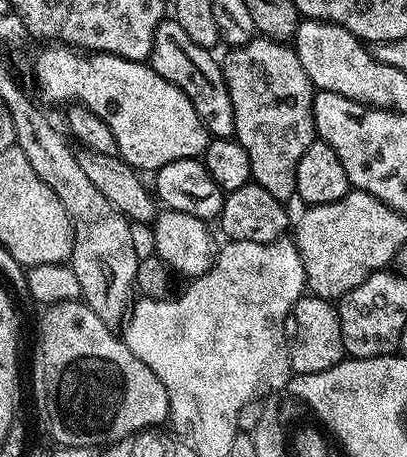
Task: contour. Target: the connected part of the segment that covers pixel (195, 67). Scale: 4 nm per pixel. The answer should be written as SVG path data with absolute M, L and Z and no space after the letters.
M162 19L153 35L153 46L147 58L149 68L154 69L160 77L167 79L195 107L199 119L205 124L213 137L233 137L233 108L227 83L221 74L220 60L210 50L194 43L179 23L172 19Z

